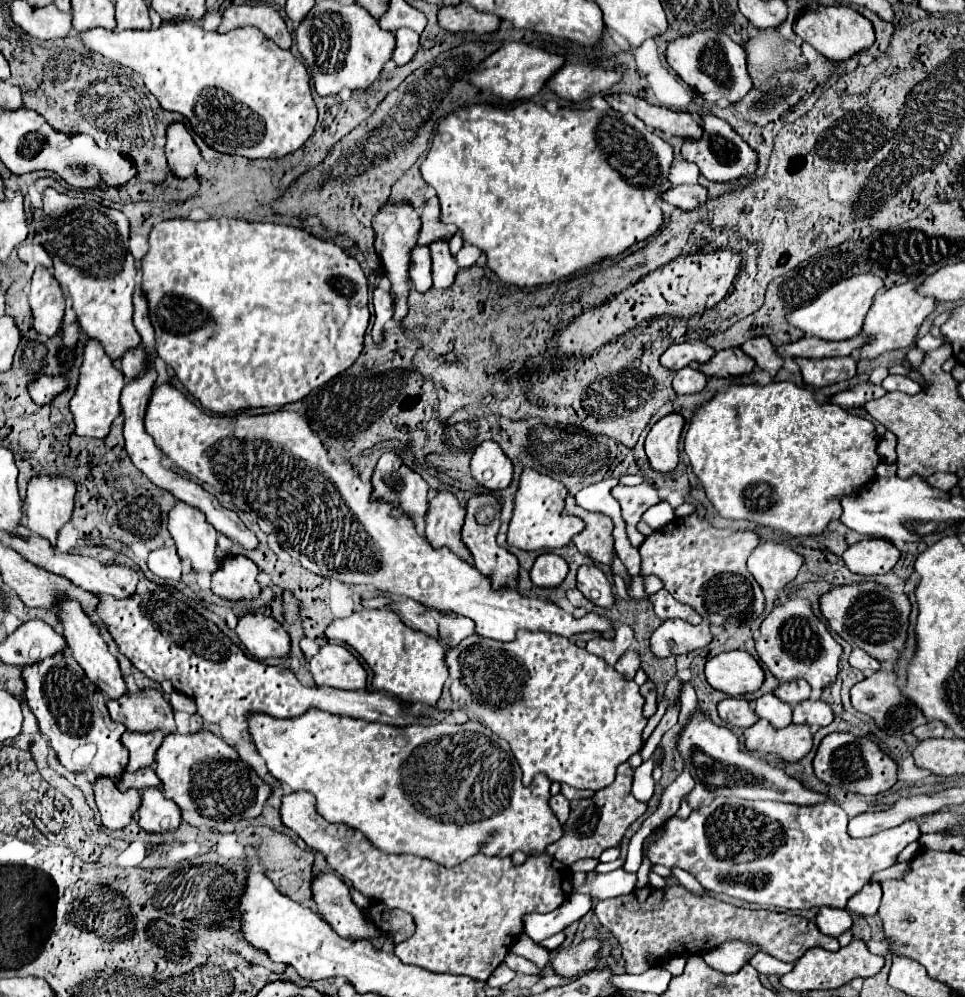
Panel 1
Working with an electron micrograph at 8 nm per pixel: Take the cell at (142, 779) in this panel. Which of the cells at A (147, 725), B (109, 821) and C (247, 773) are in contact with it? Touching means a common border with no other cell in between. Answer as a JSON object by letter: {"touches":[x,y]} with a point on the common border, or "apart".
{"A":"apart","B":{"touches":[125,789]},"C":{"touches":[157,775]}}

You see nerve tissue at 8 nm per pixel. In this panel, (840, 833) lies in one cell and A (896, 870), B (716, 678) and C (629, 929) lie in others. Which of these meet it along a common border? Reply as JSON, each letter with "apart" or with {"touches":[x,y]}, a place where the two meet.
{"A":{"touches":[882,869]},"B":"apart","C":{"touches":[777,908]}}

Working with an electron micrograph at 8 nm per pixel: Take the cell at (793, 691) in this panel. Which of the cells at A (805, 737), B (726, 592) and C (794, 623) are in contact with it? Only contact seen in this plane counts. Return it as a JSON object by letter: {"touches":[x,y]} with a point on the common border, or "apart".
{"A":"apart","B":"apart","C":{"touches":[798,678]}}

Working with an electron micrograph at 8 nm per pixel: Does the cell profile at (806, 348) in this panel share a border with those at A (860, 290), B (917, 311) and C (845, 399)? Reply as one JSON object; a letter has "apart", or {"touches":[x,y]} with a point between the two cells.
{"A":{"touches":[832,340]},"B":{"touches":[865,343]},"C":"apart"}

